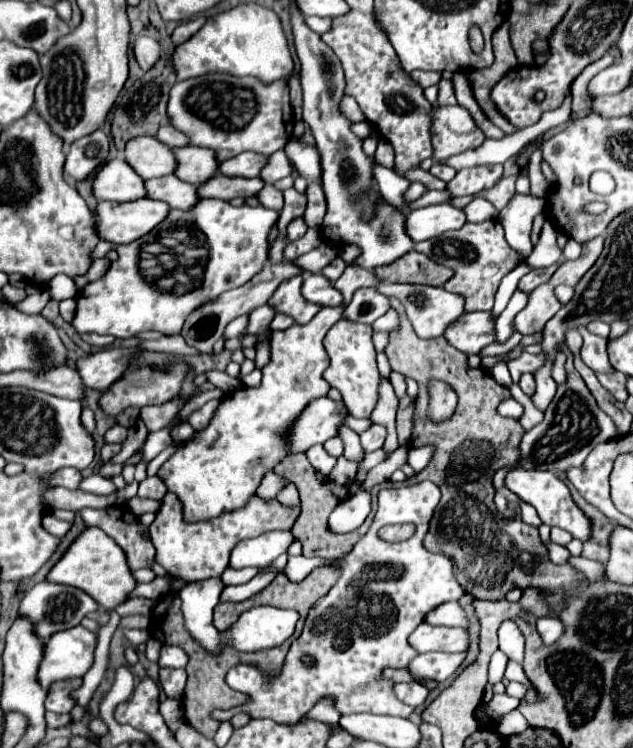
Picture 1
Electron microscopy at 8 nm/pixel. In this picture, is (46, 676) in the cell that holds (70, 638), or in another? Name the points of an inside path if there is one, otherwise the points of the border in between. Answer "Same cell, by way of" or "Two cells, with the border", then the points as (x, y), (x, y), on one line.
Same cell, by way of (51, 671)

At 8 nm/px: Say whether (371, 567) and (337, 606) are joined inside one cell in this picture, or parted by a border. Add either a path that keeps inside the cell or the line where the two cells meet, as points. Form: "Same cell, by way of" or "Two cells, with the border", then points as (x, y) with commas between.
Same cell, by way of (358, 587)

